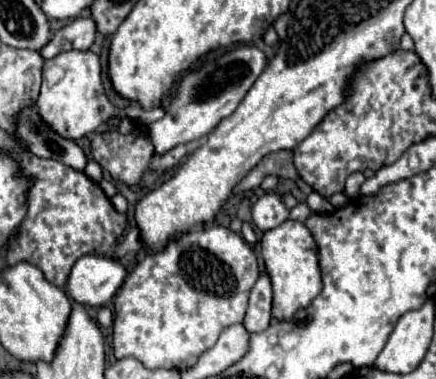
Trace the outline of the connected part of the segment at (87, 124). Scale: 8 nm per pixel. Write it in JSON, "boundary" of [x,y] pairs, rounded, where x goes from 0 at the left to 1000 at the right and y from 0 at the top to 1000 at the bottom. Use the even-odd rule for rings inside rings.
{"boundary":[[[151,135],[101,166],[96,235],[92,235],[92,256],[83,266],[83,288],[92,293],[92,314],[101,314],[101,325],[110,325],[110,335],[119,335],[119,346],[128,346],[133,356],[147,356],[147,367],[165,367],[165,372],[216,346],[248,309],[294,311],[344,330],[344,325],[372,314],[372,303],[376,303],[372,282],[358,282],[344,293],[321,288],[319,277],[266,288],[239,251],[239,230],[234,230],[234,208],[229,208],[229,156],[211,135]]]}

